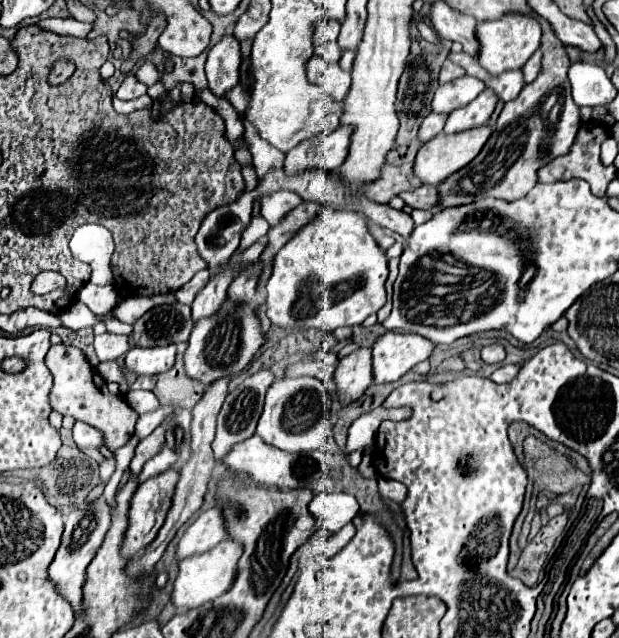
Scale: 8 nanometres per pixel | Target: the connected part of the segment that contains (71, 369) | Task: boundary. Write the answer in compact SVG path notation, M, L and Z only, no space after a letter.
M64 343L52 345L44 357L44 363L54 377L54 387L50 393L52 409L60 411L62 415L70 415L74 419L80 419L80 421L88 423L90 427L98 429L102 433L104 445L112 453L134 435L134 425L136 425L138 413L122 397L114 397L106 389L104 379L100 379L100 375L90 367L86 355L80 349L66 347Z

